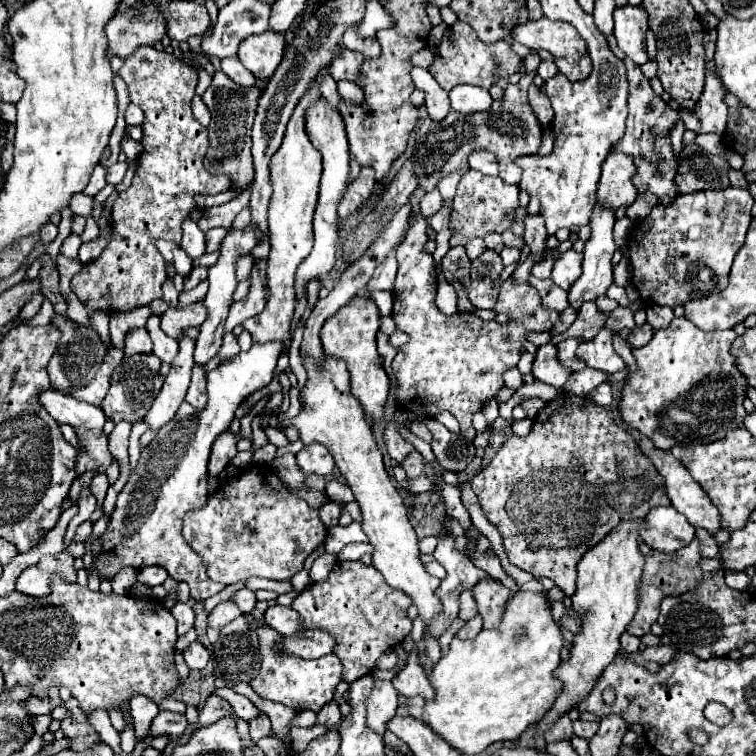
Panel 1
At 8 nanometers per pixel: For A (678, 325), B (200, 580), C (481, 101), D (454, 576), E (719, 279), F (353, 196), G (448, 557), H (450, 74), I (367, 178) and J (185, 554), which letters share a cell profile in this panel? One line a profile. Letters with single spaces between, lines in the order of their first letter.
A
B J
C
D G
E
F I
H

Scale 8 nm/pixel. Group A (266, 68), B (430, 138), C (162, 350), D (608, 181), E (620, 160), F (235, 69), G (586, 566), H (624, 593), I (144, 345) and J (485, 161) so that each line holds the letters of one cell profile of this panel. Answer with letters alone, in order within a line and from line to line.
A
B
C
D E
F
G H
I
J

